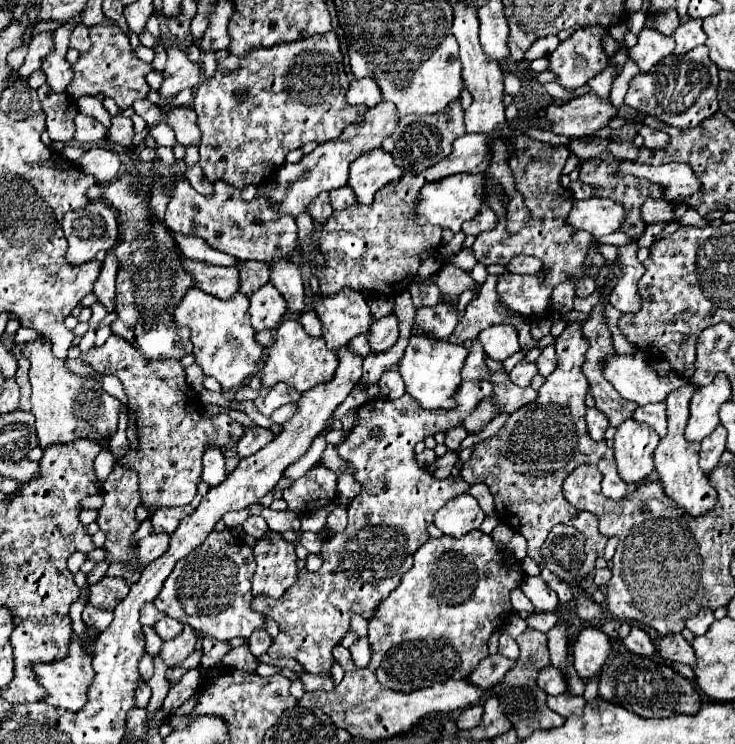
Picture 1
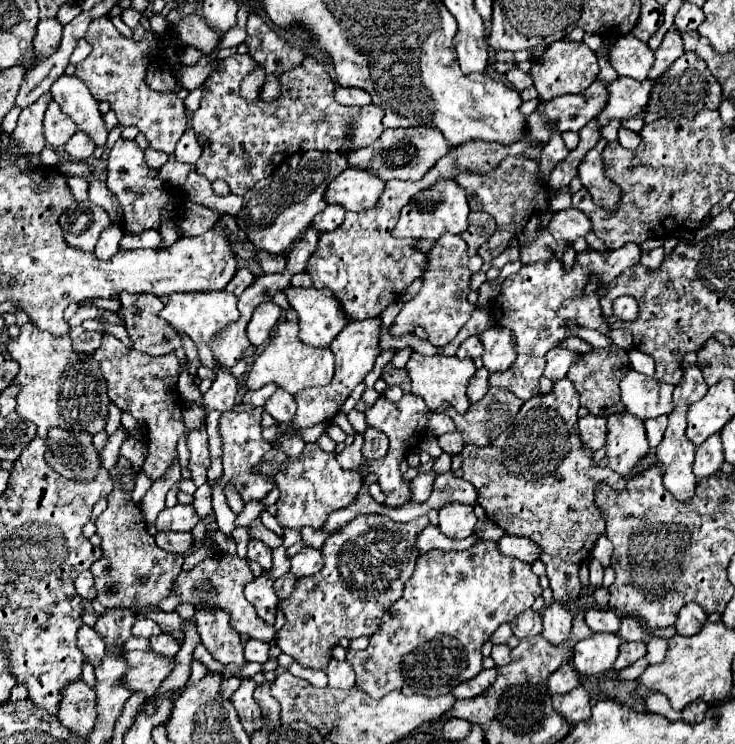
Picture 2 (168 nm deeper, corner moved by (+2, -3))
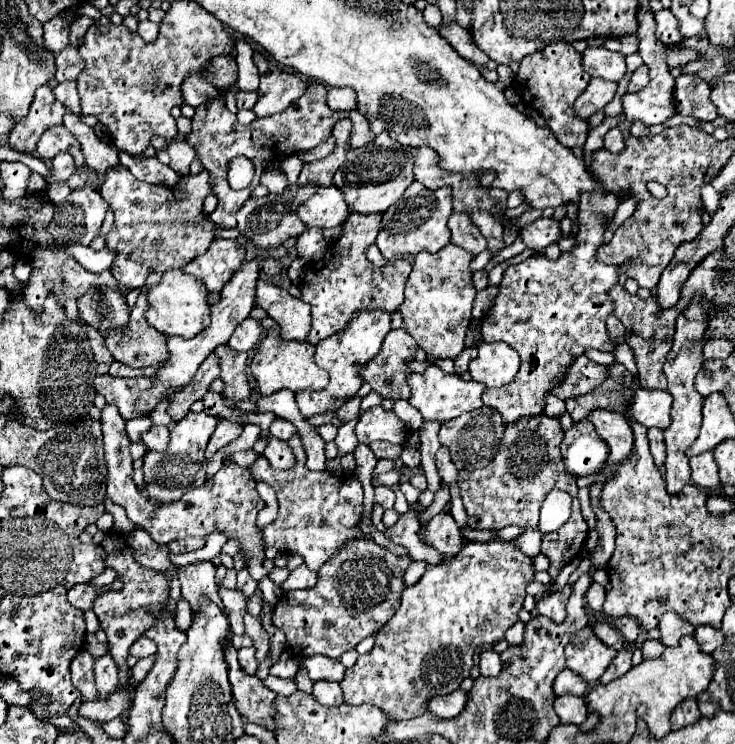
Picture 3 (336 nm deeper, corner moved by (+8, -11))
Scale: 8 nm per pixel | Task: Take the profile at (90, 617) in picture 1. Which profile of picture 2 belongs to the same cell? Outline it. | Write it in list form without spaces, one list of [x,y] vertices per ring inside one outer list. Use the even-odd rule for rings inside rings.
[[[83,624],[77,632],[77,646],[85,654],[85,658],[93,662],[93,666],[97,666],[105,654],[105,640],[101,640],[101,634],[87,624]]]

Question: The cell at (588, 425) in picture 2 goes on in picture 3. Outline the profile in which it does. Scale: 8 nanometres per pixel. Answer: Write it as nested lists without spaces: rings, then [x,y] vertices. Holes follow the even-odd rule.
[[[589,420],[573,424],[561,442],[561,456],[571,476],[589,476],[607,462],[609,448]]]

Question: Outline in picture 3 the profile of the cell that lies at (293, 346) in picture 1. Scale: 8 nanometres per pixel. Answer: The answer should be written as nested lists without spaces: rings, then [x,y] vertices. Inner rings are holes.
[[[277,326],[269,328],[267,336],[259,342],[257,352],[255,352],[253,360],[251,360],[251,374],[257,380],[261,396],[279,392],[283,388],[289,388],[293,392],[305,390],[305,388],[323,390],[327,386],[327,382],[329,382],[329,374],[315,364],[313,356],[315,356],[315,346],[313,344],[297,342],[297,340],[283,340],[279,336]]]

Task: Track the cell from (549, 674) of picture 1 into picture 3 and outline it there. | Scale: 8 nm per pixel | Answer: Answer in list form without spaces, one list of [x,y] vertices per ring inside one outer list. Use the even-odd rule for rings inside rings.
[[[565,668],[563,672],[559,672],[559,676],[555,678],[553,690],[557,696],[561,694],[575,694],[575,696],[585,696],[587,694],[589,684],[575,672],[571,672],[569,668]]]

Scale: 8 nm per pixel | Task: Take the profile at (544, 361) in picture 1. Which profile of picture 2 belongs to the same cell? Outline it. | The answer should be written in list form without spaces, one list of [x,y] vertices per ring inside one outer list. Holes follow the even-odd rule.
[[[553,348],[545,356],[547,368],[545,368],[545,378],[549,380],[559,380],[567,374],[569,366],[577,360],[577,352],[569,352],[565,348]]]

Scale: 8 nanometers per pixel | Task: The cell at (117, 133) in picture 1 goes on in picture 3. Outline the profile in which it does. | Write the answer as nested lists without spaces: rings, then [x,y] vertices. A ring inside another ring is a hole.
[[[125,166],[113,168],[113,172],[107,172],[105,184],[101,186],[101,196],[111,204],[111,210],[115,214],[113,228],[105,236],[105,248],[115,252],[115,260],[111,264],[111,274],[117,278],[121,276],[121,286],[127,290],[139,288],[145,284],[149,272],[165,272],[171,268],[185,268],[195,256],[201,256],[201,252],[207,252],[211,240],[215,240],[213,224],[209,216],[203,214],[203,200],[211,194],[211,182],[207,176],[207,170],[199,172],[197,176],[191,176],[189,180],[181,180],[181,190],[179,186],[175,188],[165,188],[165,186],[151,186],[145,182],[139,182]]]

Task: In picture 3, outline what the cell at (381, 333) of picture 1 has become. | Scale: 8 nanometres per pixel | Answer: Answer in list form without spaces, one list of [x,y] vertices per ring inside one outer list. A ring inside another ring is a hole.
[[[447,244],[435,254],[419,252],[413,272],[405,286],[405,300],[399,308],[405,330],[415,338],[419,348],[437,358],[455,358],[463,350],[465,332],[471,324],[471,306],[477,290],[473,288],[473,270],[469,268],[471,252]],[[471,286],[471,290],[469,290]]]

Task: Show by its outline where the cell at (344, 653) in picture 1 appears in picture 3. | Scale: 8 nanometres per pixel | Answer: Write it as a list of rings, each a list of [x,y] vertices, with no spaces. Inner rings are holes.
[[[325,680],[315,682],[311,694],[323,706],[339,706],[339,704],[343,704],[343,694],[341,694],[339,682],[325,682]]]

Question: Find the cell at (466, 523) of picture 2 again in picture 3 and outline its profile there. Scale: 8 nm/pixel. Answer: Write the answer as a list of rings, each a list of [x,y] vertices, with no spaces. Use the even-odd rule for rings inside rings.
[[[441,512],[427,522],[423,542],[427,546],[433,546],[435,550],[439,550],[439,554],[443,558],[451,558],[463,548],[463,538],[461,538],[459,526],[453,520],[453,516],[447,512]]]

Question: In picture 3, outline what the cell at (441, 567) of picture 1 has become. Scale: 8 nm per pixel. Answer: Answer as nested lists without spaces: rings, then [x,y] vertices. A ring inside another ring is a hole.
[[[503,540],[467,542],[455,558],[437,566],[427,566],[423,578],[415,586],[403,590],[399,610],[375,636],[375,648],[369,654],[363,654],[359,662],[347,670],[341,682],[345,704],[373,704],[391,720],[411,720],[423,714],[433,696],[445,696],[457,690],[461,680],[469,676],[473,652],[479,644],[499,642],[519,620],[517,612],[523,608],[525,588],[529,582],[533,582],[533,576],[533,560],[525,556],[513,542]]]

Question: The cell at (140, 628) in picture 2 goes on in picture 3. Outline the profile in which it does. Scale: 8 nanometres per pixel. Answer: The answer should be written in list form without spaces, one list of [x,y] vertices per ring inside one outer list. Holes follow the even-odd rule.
[[[145,636],[137,638],[135,644],[131,646],[131,656],[137,656],[137,658],[145,658],[145,656],[153,656],[157,652],[157,644]]]

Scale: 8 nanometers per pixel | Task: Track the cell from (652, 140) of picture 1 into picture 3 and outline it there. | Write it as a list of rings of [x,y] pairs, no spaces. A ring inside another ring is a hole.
[[[613,128],[607,132],[605,136],[605,142],[603,142],[603,148],[617,154],[623,150],[623,136],[621,136],[621,130],[619,128]]]

